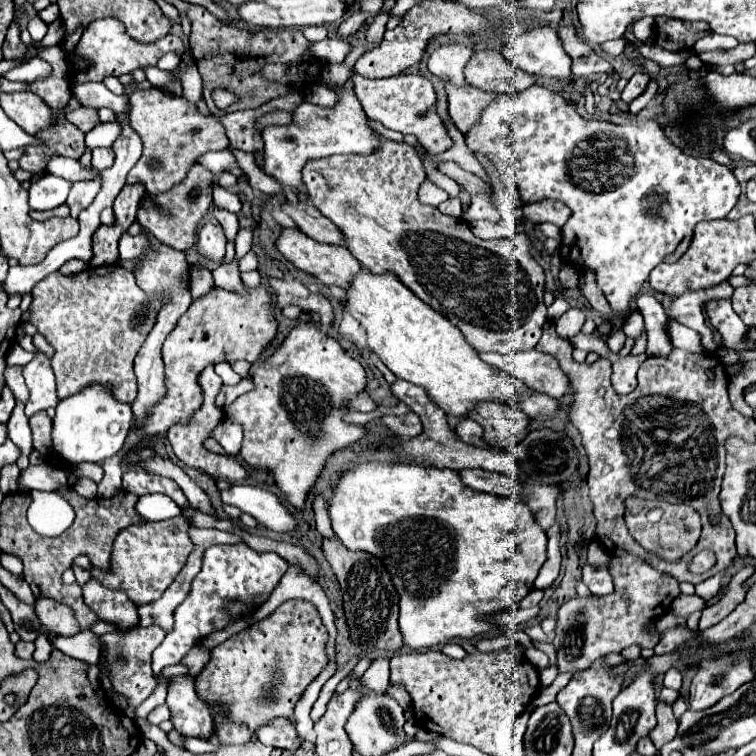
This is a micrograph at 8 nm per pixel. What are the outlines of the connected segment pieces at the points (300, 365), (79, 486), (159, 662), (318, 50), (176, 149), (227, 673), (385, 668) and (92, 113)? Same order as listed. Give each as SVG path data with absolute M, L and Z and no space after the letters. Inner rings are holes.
M301 324L289 332L283 344L269 358L259 360L259 366L249 372L249 380L253 382L253 390L241 394L227 408L227 418L243 428L243 446L239 456L251 470L269 470L293 512L301 512L305 506L305 498L323 472L327 460L335 452L345 450L367 434L363 426L347 424L343 420L349 412L349 398L365 390L367 372L359 360L351 358L341 348L337 340L329 338L315 326Z
M79 478L79 482L75 484L77 494L81 494L81 498L95 498L97 496L97 484L89 478Z
M215 544L209 546L203 554L203 566L201 572L191 582L191 590L175 608L175 624L167 632L165 640L159 648L153 652L153 672L159 674L169 664L179 664L183 656L199 644L199 640L207 638L215 630L223 630L229 624L237 622L241 616L229 616L227 604L233 600L245 602L249 610L243 614L243 618L251 618L253 612L269 600L271 592L287 572L287 562L275 554L275 552L255 552L247 544Z
M325 38L321 42L309 42L309 46L307 46L307 50L311 54L327 58L329 62L343 62L349 48L351 46L345 40L339 40L339 38Z
M145 88L133 92L129 104L129 124L143 142L143 156L129 170L127 184L141 182L145 186L145 192L151 196L157 196L173 188L175 182L183 180L185 170L189 170L203 152L225 150L229 146L225 128L219 122L201 116L197 112L197 106L189 104L185 98L169 96L159 88Z
M285 600L265 620L211 650L211 660L195 676L195 692L211 712L215 706L223 708L229 722L249 726L251 742L257 742L257 730L275 718L297 722L295 704L329 664L327 640L329 632L311 602Z
M377 658L365 672L363 676L363 686L377 692L385 694L389 686L389 658Z
M77 108L73 112L67 114L67 120L77 126L81 132L89 132L97 122L99 122L99 116L97 116L97 110L91 110L91 108Z

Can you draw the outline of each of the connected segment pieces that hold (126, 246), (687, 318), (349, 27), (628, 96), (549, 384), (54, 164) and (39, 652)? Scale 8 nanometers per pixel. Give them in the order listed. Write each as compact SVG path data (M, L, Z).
M123 232L121 240L119 240L119 256L123 260L141 258L141 254L145 254L145 250L149 250L149 242L145 242L145 232L141 232L137 236Z
M725 280L725 282L721 282L721 286L713 286L709 290L695 290L695 292L677 296L677 298L673 298L669 316L685 326L691 326L697 318L701 320L705 316L705 312L703 312L705 303L717 300L717 298L731 298L733 290L735 288L729 284L729 280Z
M355 12L353 16L347 16L347 18L341 22L341 26L337 28L337 36L339 36L339 38L347 38L349 34L355 34L355 32L359 30L359 26L361 26L367 18L375 18L377 14L379 14L379 12Z
M635 72L635 74L631 76L631 80L627 82L625 90L621 92L621 98L623 98L625 102L631 102L633 98L637 98L637 96L641 94L641 90L645 90L647 82L649 82L649 76L647 76L647 74L643 74L643 72Z
M529 350L529 352L513 352L513 354L497 354L497 352L479 352L479 358L487 364L519 378L531 390L545 392L553 398L561 398L569 392L569 378L559 368L557 360L549 354Z
M53 156L47 160L47 172L55 174L55 176L61 176L61 178L67 178L71 182L79 182L79 180L91 180L97 176L97 170L83 170L79 160L73 160L73 158L65 158L65 156Z
M41 625L39 627L39 635L35 640L35 652L33 653L33 659L37 662L46 662L52 652L52 646L47 640L46 628Z

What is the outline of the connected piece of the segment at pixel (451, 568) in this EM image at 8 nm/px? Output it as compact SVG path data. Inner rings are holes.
M367 462L359 464L353 470L345 472L341 480L333 486L333 502L329 504L329 518L333 524L333 530L337 538L353 552L361 550L367 554L373 554L383 562L383 566L389 570L391 582L399 596L399 630L403 636L403 646L409 650L427 650L437 644L447 644L455 638L475 638L481 634L499 632L499 626L493 622L487 622L487 616L493 616L495 612L513 610L519 600L523 600L531 590L533 582L537 578L539 568L547 560L547 536L543 528L537 524L533 512L519 500L519 498L497 498L495 494L485 494L467 488L455 470L439 470L439 468L427 468L427 466L413 466L413 464L381 464L381 462Z

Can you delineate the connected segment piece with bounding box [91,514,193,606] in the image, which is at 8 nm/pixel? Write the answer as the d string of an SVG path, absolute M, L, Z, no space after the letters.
M185 514L163 522L141 522L137 526L127 526L121 530L113 544L113 554L107 570L91 568L91 574L109 590L123 590L131 602L143 606L145 602L157 600L175 576L185 566L189 554L193 552L193 542L189 538L189 520Z

